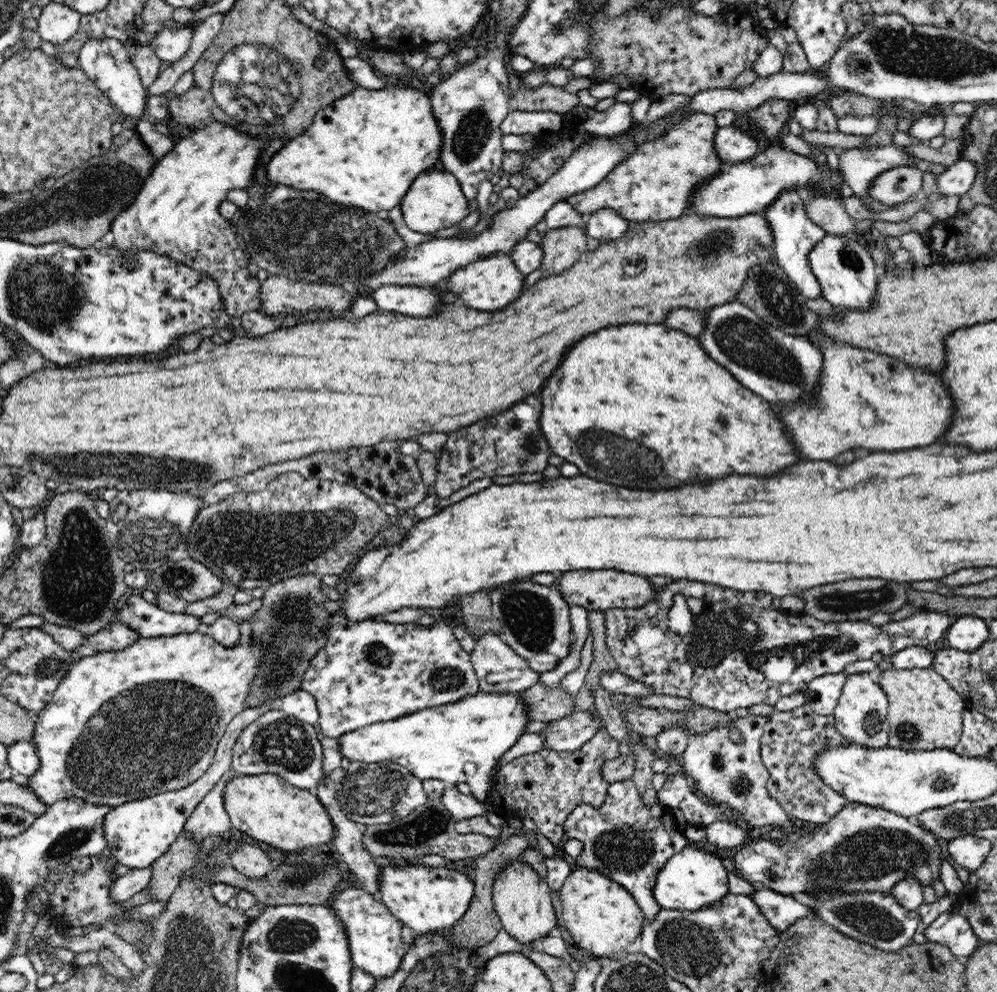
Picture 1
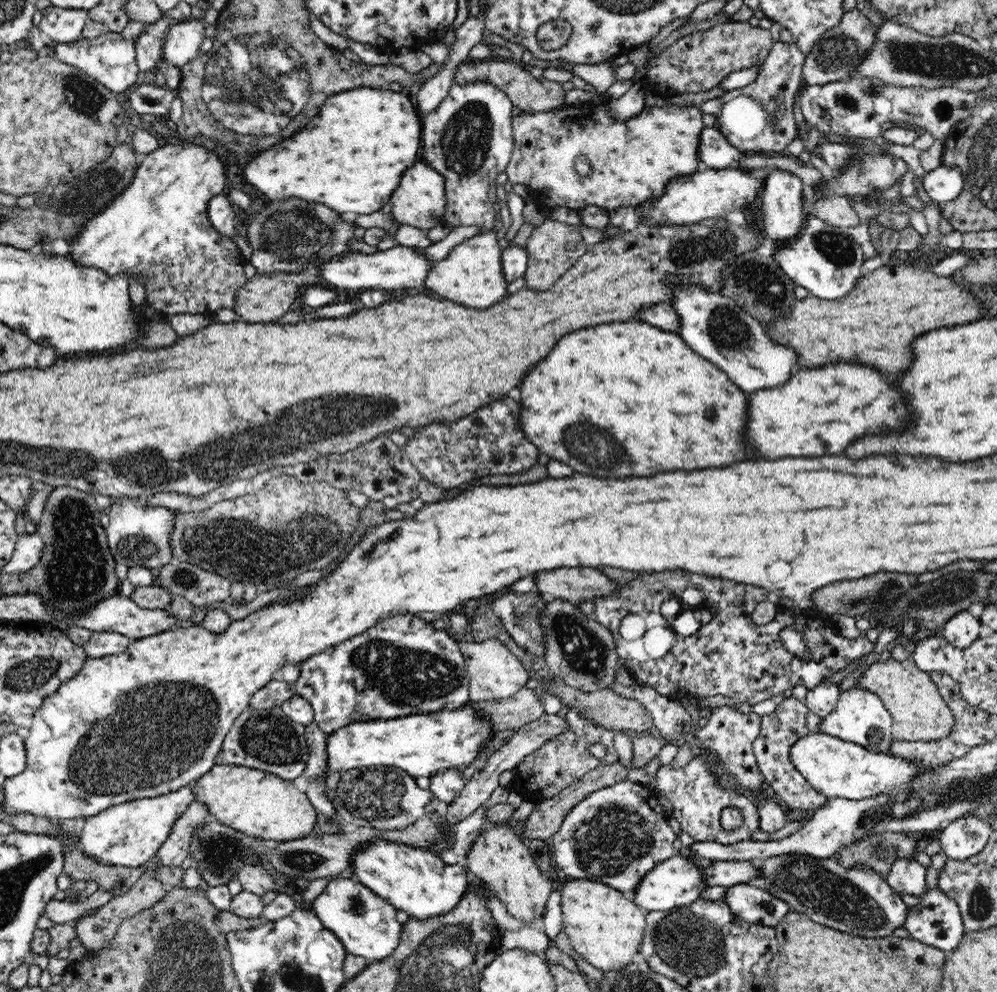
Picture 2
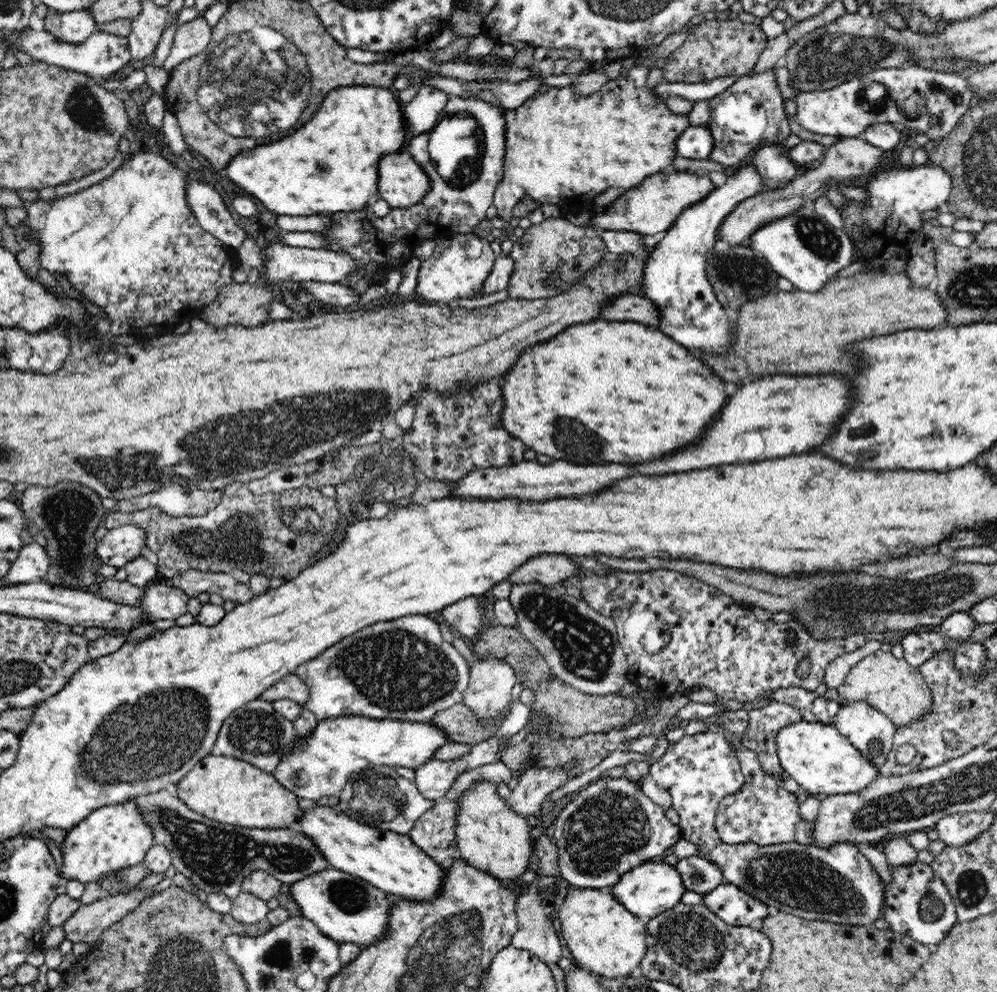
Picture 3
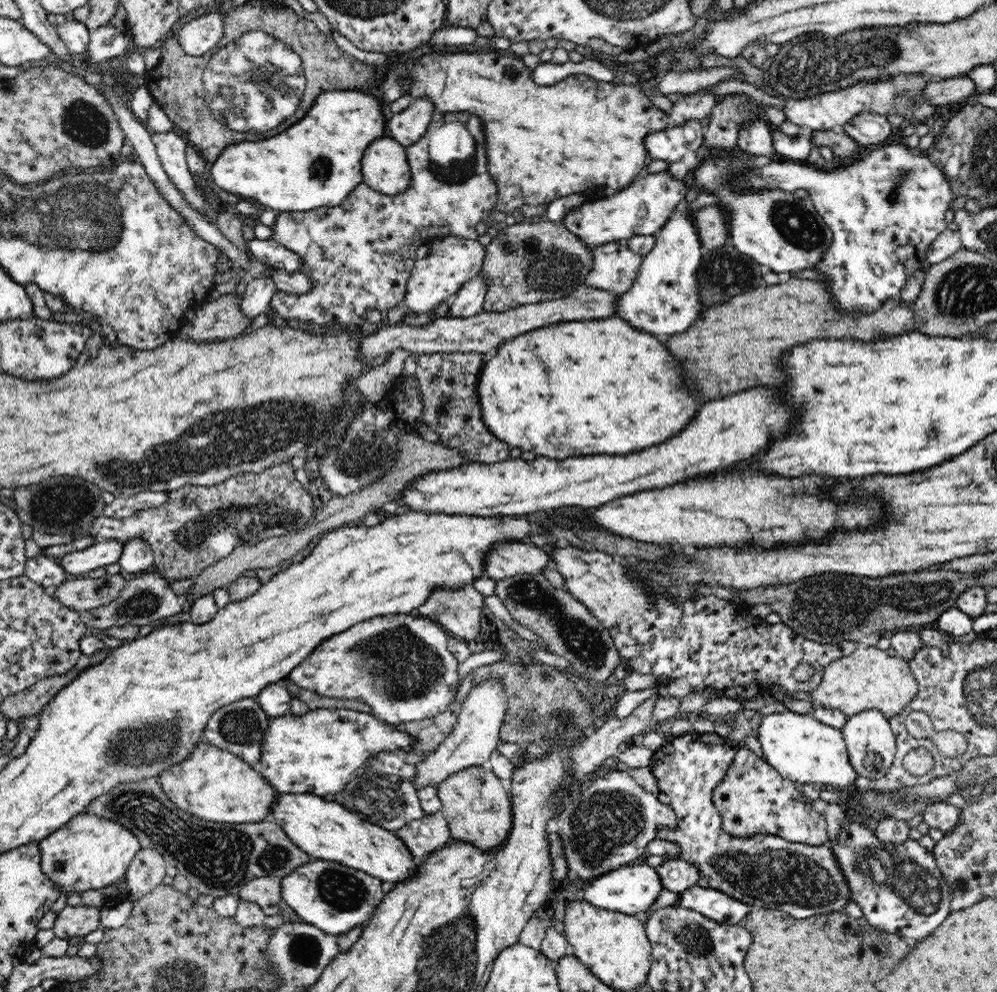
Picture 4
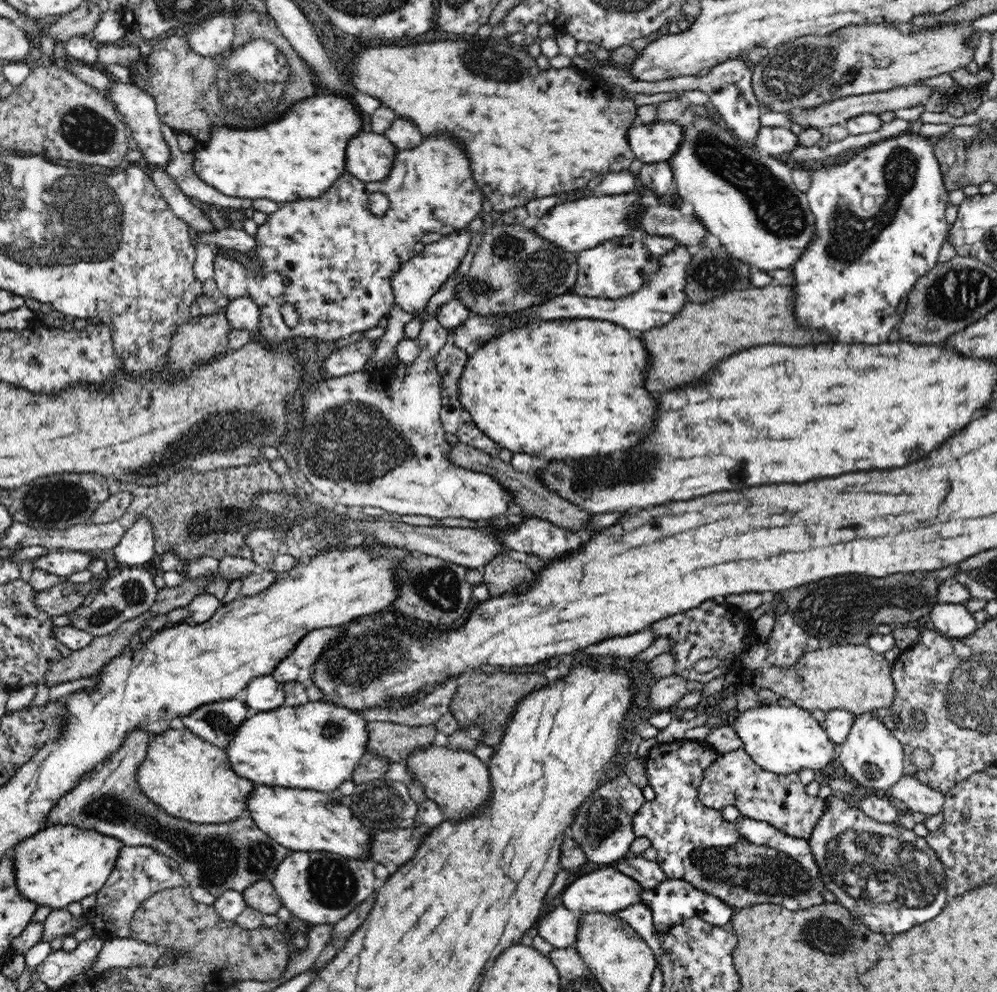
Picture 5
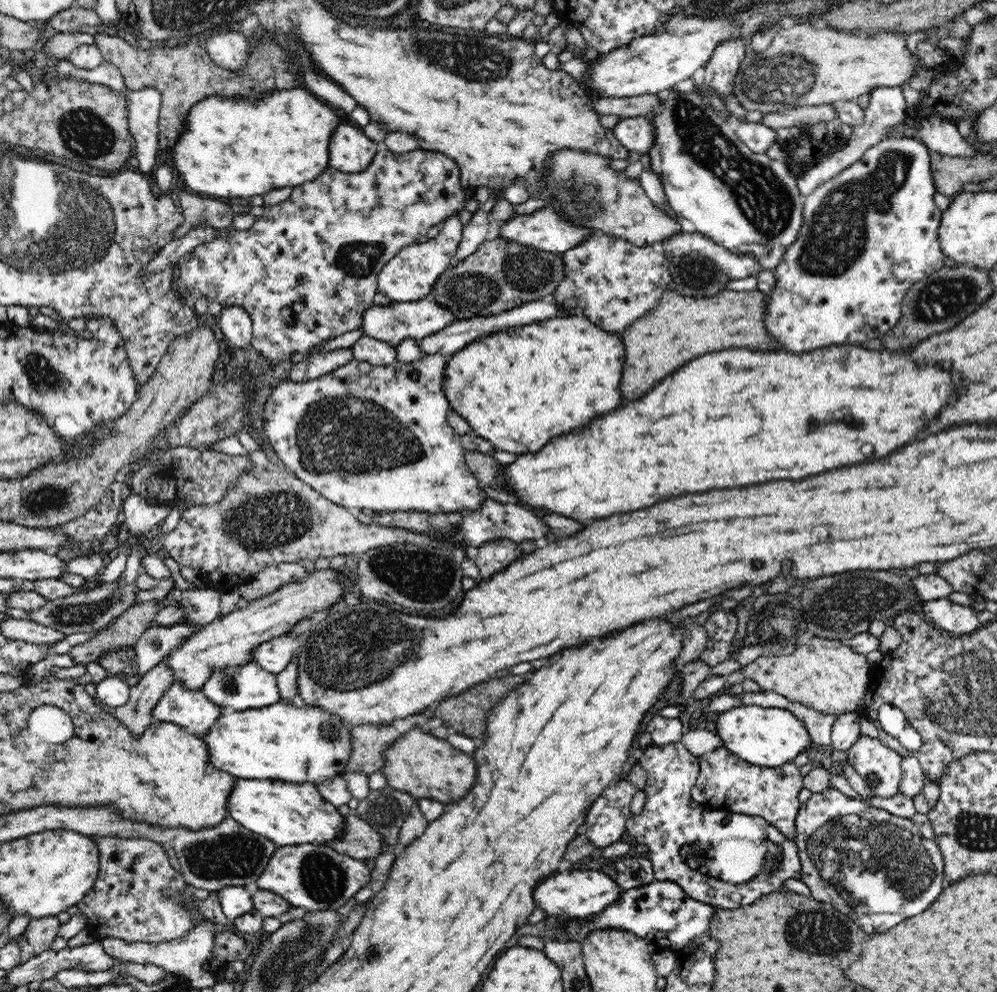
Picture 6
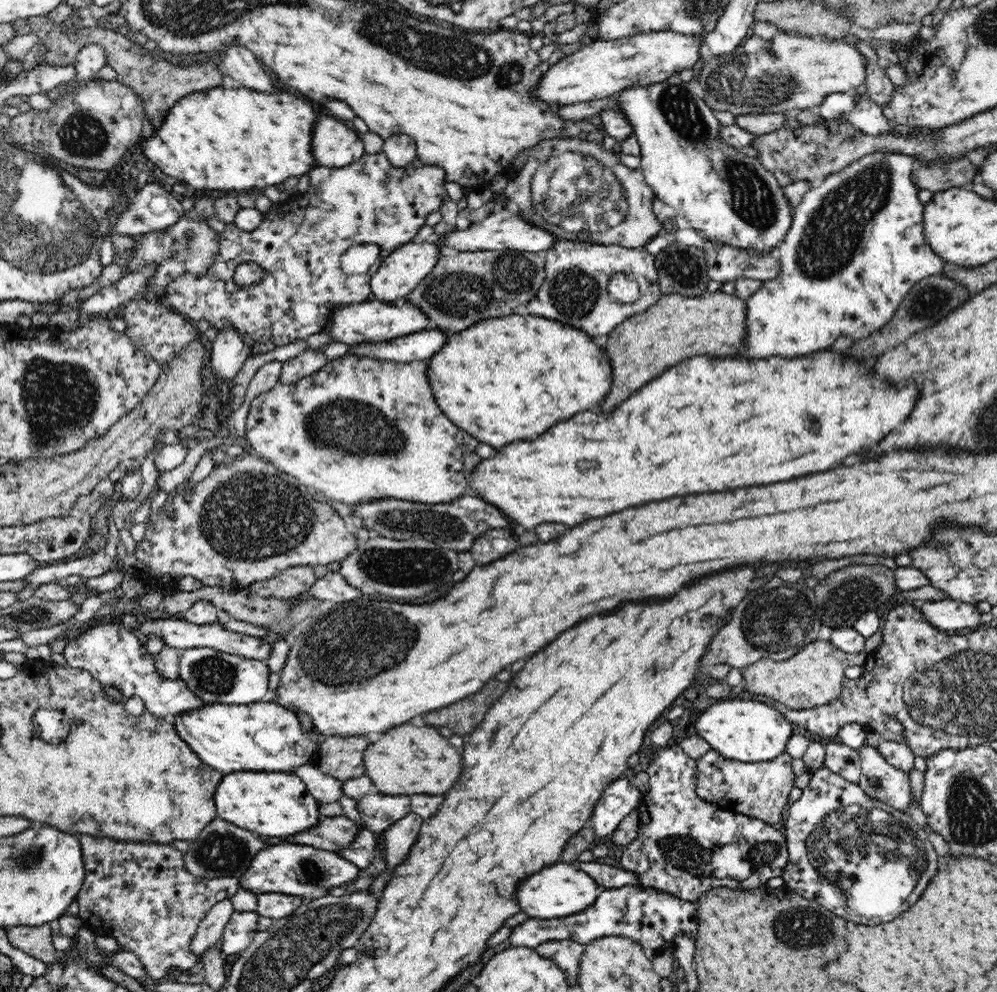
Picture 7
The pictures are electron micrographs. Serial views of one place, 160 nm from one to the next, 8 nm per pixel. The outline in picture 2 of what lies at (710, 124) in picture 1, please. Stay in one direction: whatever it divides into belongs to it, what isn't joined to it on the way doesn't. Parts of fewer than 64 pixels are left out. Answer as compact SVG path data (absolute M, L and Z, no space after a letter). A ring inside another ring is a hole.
M602 100L602 102L590 102L590 104L584 106L570 106L568 104L560 104L552 110L546 112L523 112L521 111L518 115L513 116L513 153L511 154L510 162L507 164L505 173L508 176L508 181L511 184L522 184L527 186L538 196L544 196L544 207L550 209L551 207L568 207L569 209L584 208L586 205L594 205L597 207L604 207L611 211L618 206L638 206L650 198L656 198L660 194L664 194L664 188L666 184L674 178L674 176L686 176L686 174L692 174L698 166L698 136L704 128L702 123L703 114L700 113L698 106L684 107L664 104L662 106L647 106L645 104L640 114L636 114L634 118L628 118L628 120L616 120L611 113L609 100ZM578 159L586 160L586 163L590 165L590 174L582 176L577 173L575 164Z

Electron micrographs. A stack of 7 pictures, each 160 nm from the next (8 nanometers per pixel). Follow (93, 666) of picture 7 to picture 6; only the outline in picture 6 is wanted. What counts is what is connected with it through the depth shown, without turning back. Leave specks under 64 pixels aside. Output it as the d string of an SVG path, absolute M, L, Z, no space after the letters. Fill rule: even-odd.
M133 645L120 646L120 648L110 648L96 658L98 663L107 671L107 676L120 677L126 680L130 676L139 675L137 667L136 651ZM175 680L151 714L156 721L181 726L186 733L202 738L222 712L223 708L210 702L202 691L190 690L181 680Z

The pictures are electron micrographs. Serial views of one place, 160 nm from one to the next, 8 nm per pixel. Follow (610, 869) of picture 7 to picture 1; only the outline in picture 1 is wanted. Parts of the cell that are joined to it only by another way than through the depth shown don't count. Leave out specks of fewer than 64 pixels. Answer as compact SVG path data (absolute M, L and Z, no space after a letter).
M848 802L838 814L821 824L814 834L794 836L784 846L754 840L751 844L744 845L732 860L736 876L783 895L789 895L792 892L812 892L814 888L848 892L879 890L884 894L891 894L892 886L906 876L917 878L923 886L934 882L936 878L938 879L943 855L936 836L915 821L880 807Z

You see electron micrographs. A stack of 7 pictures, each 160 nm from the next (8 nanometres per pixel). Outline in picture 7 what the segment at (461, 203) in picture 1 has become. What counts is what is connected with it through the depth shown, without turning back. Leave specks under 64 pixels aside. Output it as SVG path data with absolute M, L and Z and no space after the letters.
M318 114L314 120L314 136L310 148L314 166L340 168L362 158L364 143L357 131L351 130L339 119L326 114Z

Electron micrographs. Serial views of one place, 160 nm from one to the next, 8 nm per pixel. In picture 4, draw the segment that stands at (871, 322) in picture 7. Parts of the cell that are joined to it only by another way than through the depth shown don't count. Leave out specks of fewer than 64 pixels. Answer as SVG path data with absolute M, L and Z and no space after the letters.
M888 144L880 148L871 150L868 154L864 154L864 157L853 162L852 164L844 167L832 168L822 167L818 168L813 164L807 162L786 162L782 159L775 159L766 166L759 169L754 169L745 175L738 175L733 178L731 182L733 188L737 190L744 190L744 188L779 188L780 190L787 190L788 192L794 192L798 188L804 188L807 191L808 196L811 198L812 204L818 214L824 219L824 223L830 228L832 232L832 245L828 251L824 252L824 255L820 258L820 261L811 269L816 270L820 275L818 282L821 282L829 296L831 296L832 305L834 309L840 313L840 315L855 315L856 313L865 313L866 311L878 310L884 303L888 302L890 298L899 297L902 288L906 286L908 278L910 278L917 270L925 270L929 264L926 259L926 254L930 250L932 242L940 236L940 234L948 229L948 223L945 222L946 216L944 213L950 208L950 202L955 198L952 192L952 187L948 182L947 176L944 174L944 170L938 168L934 161L927 156L926 151L922 151L919 148L912 148L906 144Z

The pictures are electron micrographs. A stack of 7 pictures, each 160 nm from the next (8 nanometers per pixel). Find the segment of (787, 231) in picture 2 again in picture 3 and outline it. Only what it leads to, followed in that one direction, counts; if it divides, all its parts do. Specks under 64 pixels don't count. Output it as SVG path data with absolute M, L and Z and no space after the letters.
M765 143L756 146L754 152L754 166L762 177L765 188L770 190L782 188L796 176L796 164L784 156L781 144Z

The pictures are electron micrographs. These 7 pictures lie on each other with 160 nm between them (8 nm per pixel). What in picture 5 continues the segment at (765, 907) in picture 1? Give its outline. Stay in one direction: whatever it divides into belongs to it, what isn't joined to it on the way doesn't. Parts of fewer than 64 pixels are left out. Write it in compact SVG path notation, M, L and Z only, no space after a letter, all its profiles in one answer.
M668 878L664 882L660 882L656 888L643 889L642 894L638 894L636 903L642 903L652 911L652 926L657 936L667 935L673 926L694 917L698 917L704 922L708 921L708 924L714 926L726 927L730 922L730 916L736 911L720 899L695 889L692 884L686 881Z

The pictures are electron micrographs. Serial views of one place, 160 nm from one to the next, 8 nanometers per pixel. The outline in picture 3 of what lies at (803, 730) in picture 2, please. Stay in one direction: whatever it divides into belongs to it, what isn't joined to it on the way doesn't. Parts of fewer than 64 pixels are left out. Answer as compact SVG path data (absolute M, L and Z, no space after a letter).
M774 704L752 710L745 734L738 741L746 749L758 753L762 769L774 776L784 774L776 753L777 733L783 726L801 722L801 709L788 704Z

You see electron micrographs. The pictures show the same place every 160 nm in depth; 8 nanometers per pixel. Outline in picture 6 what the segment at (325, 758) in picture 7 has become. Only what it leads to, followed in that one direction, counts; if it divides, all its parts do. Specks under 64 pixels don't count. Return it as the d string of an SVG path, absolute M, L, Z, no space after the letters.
M370 724L350 727L352 751L342 772L368 776L380 771L385 764L383 751L401 735L392 726L371 726Z

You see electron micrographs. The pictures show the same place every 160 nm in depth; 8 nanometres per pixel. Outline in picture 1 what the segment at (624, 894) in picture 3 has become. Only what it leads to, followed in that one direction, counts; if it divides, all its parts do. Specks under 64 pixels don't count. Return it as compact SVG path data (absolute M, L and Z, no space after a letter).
M700 846L685 847L664 862L658 870L656 884L652 888L654 899L662 909L670 910L700 910L712 902L718 902L728 894L728 870L722 865L718 855L704 851Z

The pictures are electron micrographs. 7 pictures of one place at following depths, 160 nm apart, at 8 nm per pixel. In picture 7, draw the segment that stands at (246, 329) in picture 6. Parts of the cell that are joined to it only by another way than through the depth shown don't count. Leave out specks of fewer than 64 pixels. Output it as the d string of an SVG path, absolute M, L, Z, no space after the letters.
M232 327L219 331L210 345L212 375L224 381L224 384L236 377L246 360L252 356L251 350Z

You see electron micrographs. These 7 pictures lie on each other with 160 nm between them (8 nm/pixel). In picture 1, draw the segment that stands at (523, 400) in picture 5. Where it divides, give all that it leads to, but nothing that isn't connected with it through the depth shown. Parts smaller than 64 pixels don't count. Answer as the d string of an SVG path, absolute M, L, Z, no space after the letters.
M624 324L624 326L612 326L598 330L596 334L590 334L582 338L582 342L576 342L572 350L564 356L560 366L554 370L554 374L548 378L548 382L542 386L540 394L540 416L538 425L540 431L548 443L548 447L556 456L564 459L564 462L575 464L582 475L598 481L626 486L626 488L646 488L646 490L664 490L664 488L676 488L686 482L704 482L722 478L728 474L756 474L756 476L770 476L778 474L780 470L804 460L794 453L794 443L788 441L786 431L782 429L782 423L778 421L776 413L772 411L770 403L762 397L748 390L740 384L726 368L719 366L700 347L698 339L680 330L666 328L664 324Z

